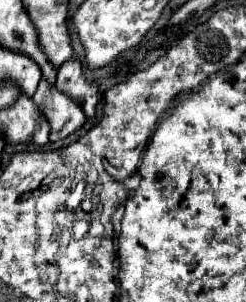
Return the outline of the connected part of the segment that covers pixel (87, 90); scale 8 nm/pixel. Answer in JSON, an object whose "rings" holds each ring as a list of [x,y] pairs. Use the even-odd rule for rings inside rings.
{"rings":[[[71,57],[69,61],[65,61],[59,67],[55,87],[59,91],[71,95],[73,99],[81,101],[87,117],[95,117],[95,109],[99,103],[99,85],[97,85],[97,81],[89,81],[83,75],[83,67],[81,67],[79,59]]]}

